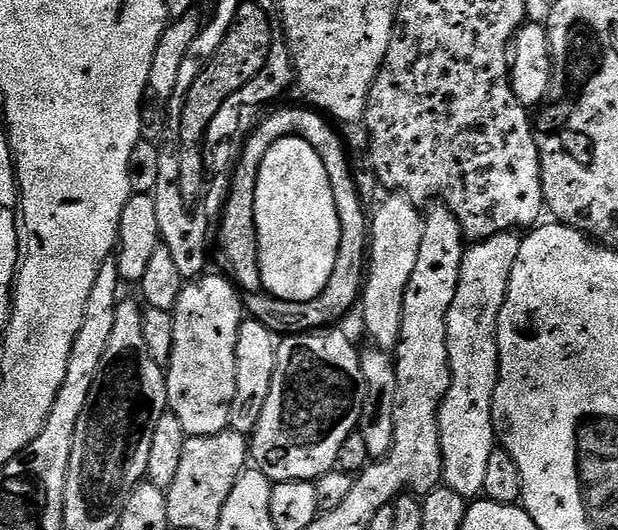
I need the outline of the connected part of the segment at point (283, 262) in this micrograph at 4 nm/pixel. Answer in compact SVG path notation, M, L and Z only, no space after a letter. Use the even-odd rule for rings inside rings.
M287 136L262 158L258 170L258 190L254 194L254 218L256 219L256 237L260 251L260 282L263 291L269 297L311 305L319 301L322 290L336 273L335 258L338 257L340 223L336 209L336 195L324 165L324 159L314 146L303 136Z

